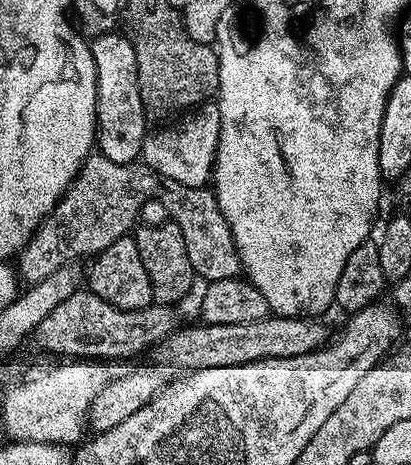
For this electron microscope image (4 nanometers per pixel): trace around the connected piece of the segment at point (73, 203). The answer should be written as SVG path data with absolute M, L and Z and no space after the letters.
M99 153L89 155L76 175L76 180L66 189L66 193L58 201L55 209L40 223L40 228L30 237L30 241L21 249L18 262L18 275L25 284L31 285L50 277L50 273L62 269L62 265L83 260L83 255L95 257L106 250L114 241L125 238L137 226L140 210L151 199L157 199L166 207L169 220L182 229L182 237L186 237L186 253L190 253L190 265L193 272L205 283L235 279L241 274L238 249L234 245L234 237L230 233L230 225L226 225L226 217L222 217L222 209L218 209L215 194L207 186L191 187L182 185L173 179L166 179L154 169L144 166L143 162L119 163L110 161L110 157Z

